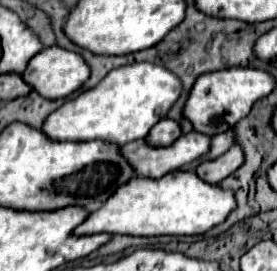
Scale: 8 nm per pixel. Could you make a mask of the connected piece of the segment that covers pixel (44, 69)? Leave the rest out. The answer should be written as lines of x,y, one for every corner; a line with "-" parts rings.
51,46
31,58
23,78
41,96
57,100
77,92
89,80
89,74
89,64
81,54

